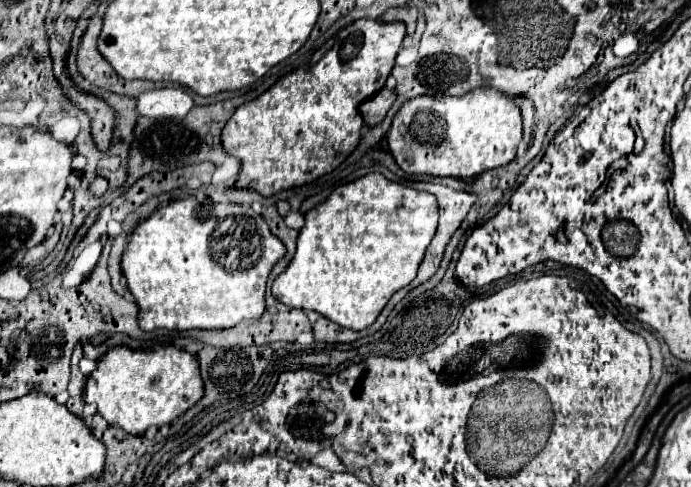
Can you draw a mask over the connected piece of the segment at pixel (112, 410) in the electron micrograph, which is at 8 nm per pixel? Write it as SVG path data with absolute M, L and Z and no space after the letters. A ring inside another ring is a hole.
M158 345L150 351L134 351L128 347L110 349L98 369L90 373L84 387L84 401L96 405L98 413L130 435L144 435L152 425L164 427L194 407L204 393L198 373L198 359L184 349Z

